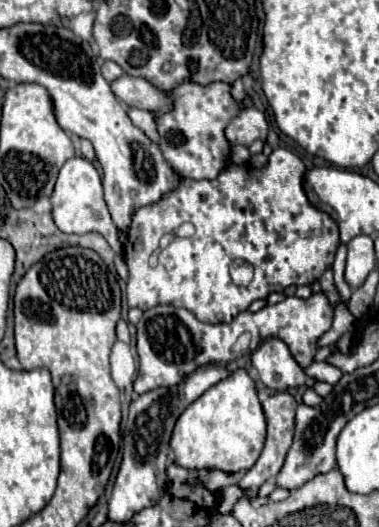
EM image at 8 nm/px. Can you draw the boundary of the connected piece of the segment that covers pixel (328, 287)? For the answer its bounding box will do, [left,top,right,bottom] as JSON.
[320,266,338,306]

